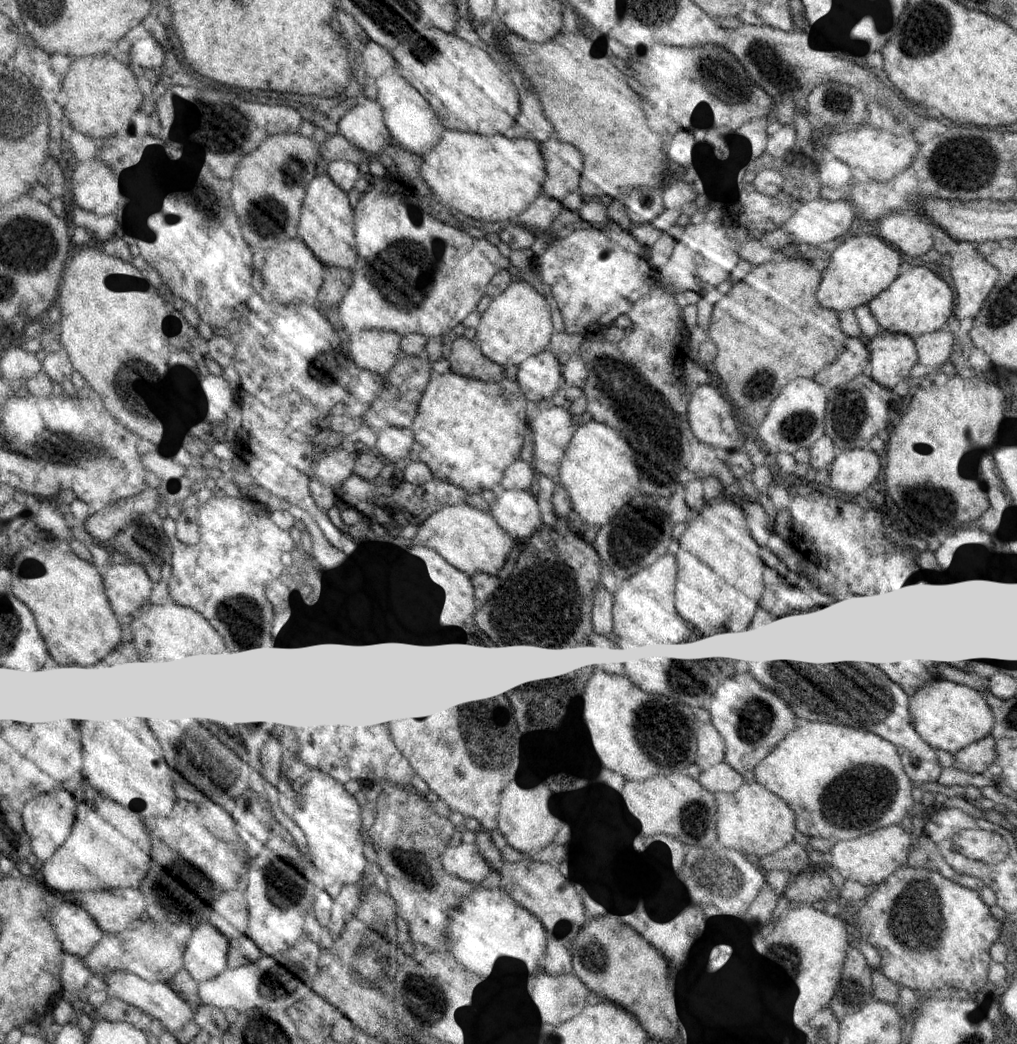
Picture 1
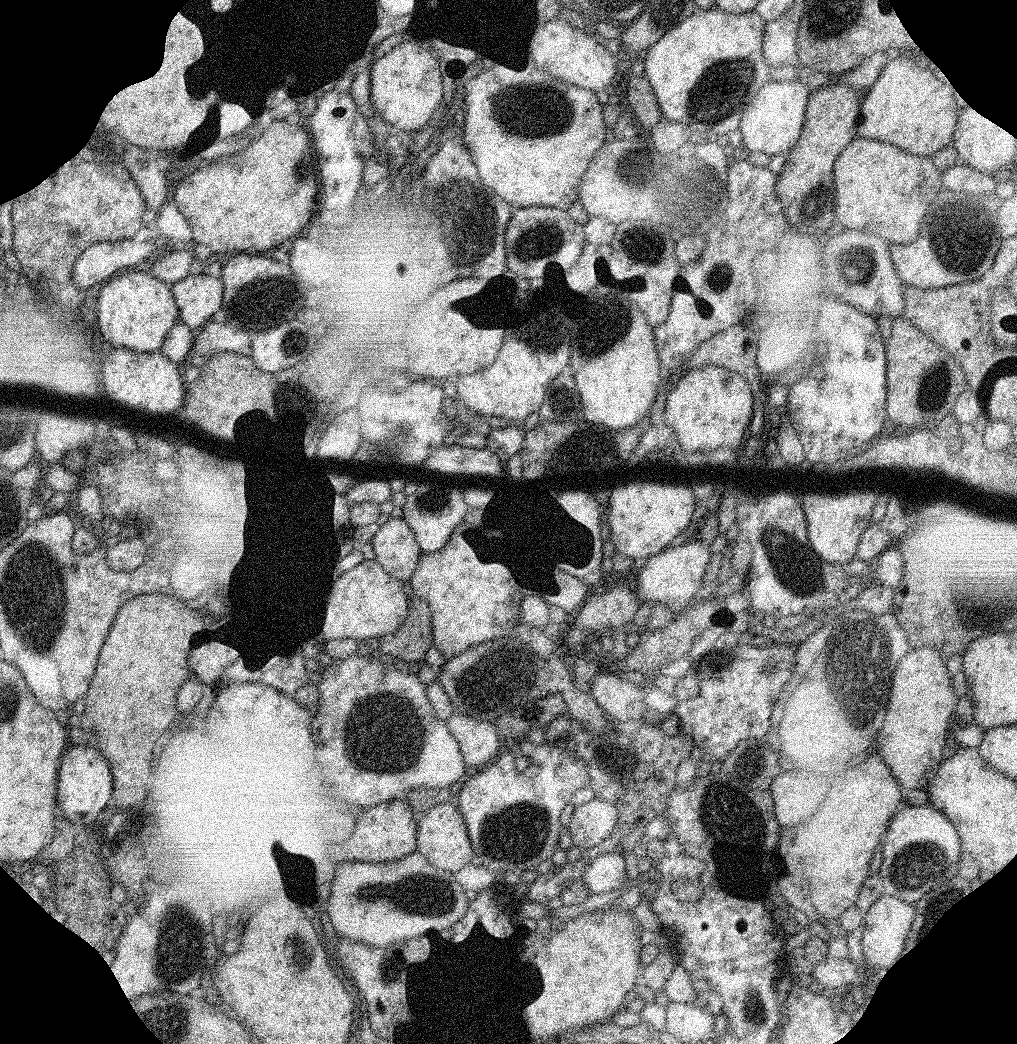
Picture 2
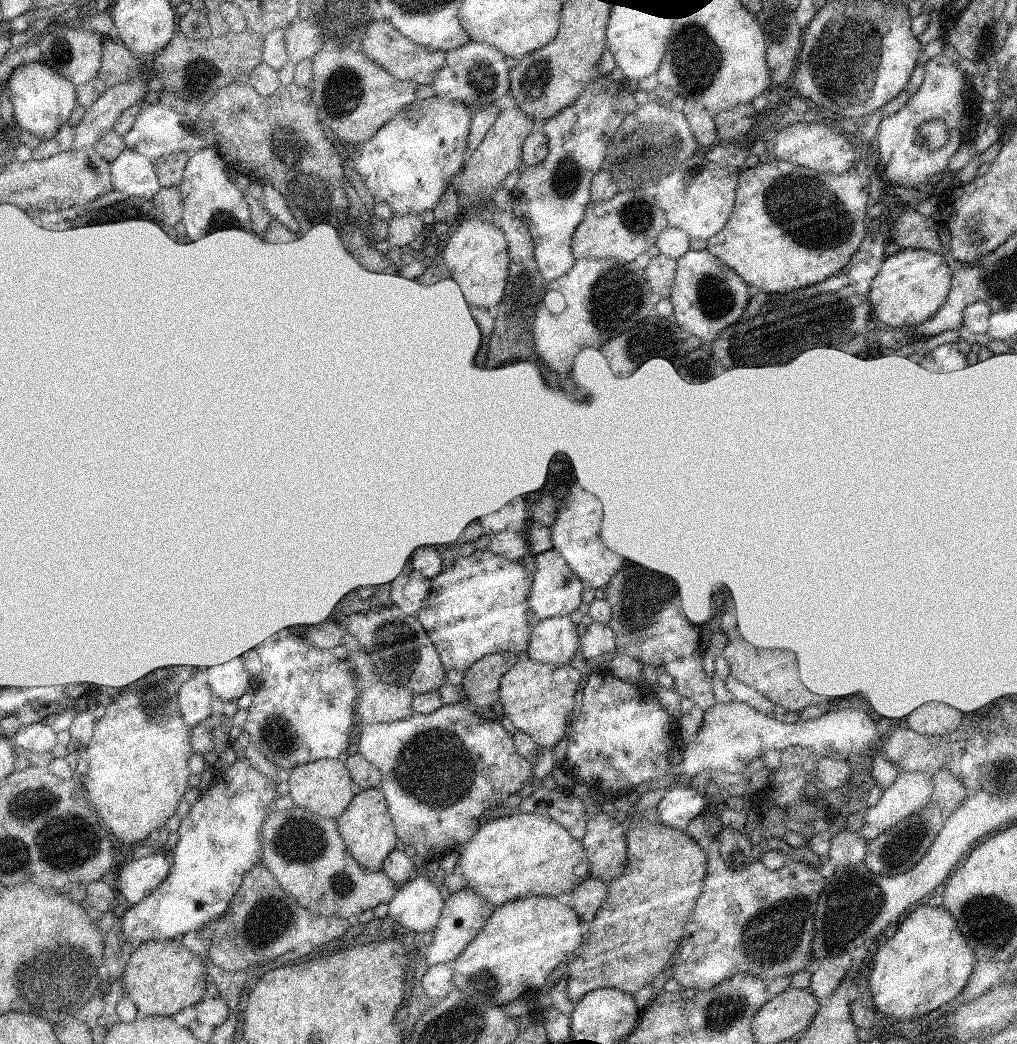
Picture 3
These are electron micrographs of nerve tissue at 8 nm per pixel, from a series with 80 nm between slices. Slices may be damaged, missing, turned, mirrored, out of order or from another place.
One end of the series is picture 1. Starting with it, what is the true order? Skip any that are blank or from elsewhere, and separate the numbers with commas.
1, 3, 2

